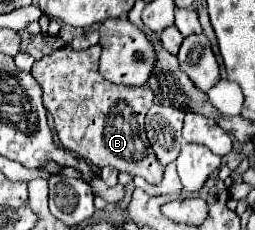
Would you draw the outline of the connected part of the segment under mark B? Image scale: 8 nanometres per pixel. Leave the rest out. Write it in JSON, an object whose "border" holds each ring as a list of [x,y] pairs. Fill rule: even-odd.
{"border":[[[70,44],[56,48],[42,60],[34,62],[32,76],[42,86],[46,110],[54,116],[56,134],[66,150],[84,158],[92,166],[112,166],[130,176],[142,176],[148,184],[162,180],[164,166],[156,160],[144,130],[144,116],[152,106],[152,90],[148,86],[124,86],[106,82],[98,72],[100,46],[72,50]]]}

